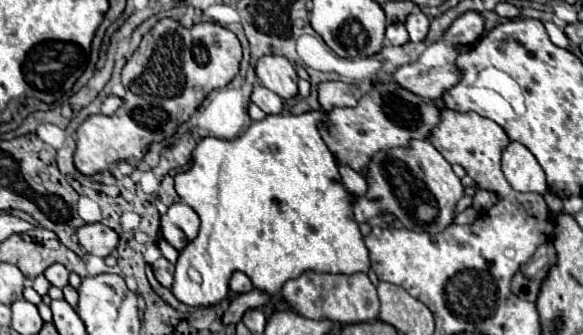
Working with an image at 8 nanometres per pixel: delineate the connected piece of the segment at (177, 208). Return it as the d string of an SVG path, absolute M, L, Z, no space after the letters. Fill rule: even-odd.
M183 201L173 203L167 215L161 217L161 231L165 241L177 251L181 251L187 243L191 243L197 237L199 215Z

